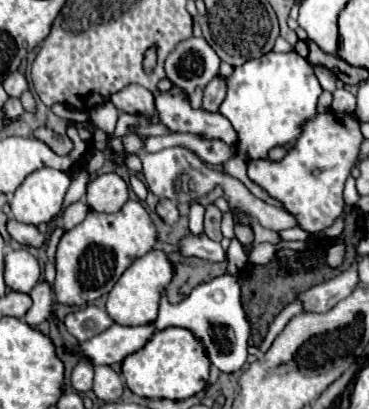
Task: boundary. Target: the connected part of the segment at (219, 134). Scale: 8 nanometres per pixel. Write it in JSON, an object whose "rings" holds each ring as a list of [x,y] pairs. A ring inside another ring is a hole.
{"rings":[[[178,89],[156,93],[156,113],[162,123],[176,133],[204,135],[206,139],[220,139],[234,149],[238,147],[238,133],[224,115],[206,113],[204,109],[194,111],[190,101]]]}

